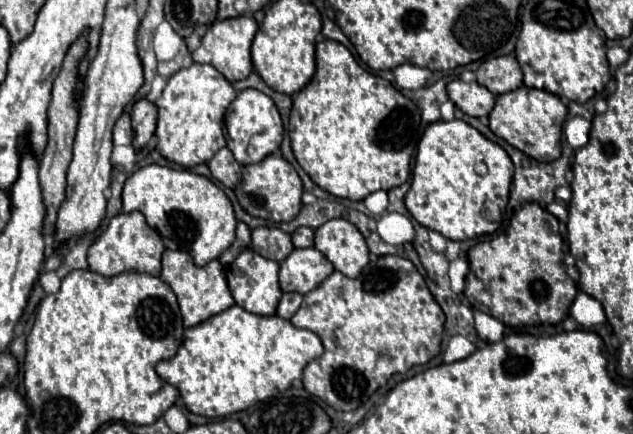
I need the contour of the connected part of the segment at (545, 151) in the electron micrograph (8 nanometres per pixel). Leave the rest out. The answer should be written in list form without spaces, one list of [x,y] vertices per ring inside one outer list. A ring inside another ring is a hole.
[[[520,86],[514,92],[506,92],[496,98],[496,106],[490,112],[490,130],[524,154],[540,162],[554,162],[560,158],[560,136],[566,116],[568,108],[556,94]]]

